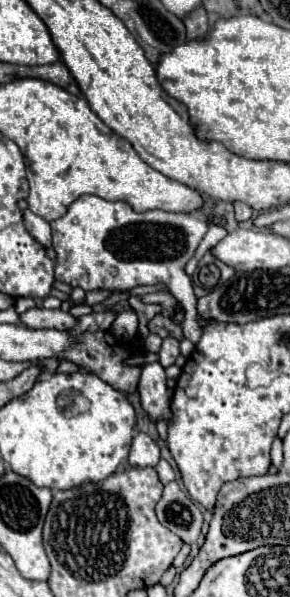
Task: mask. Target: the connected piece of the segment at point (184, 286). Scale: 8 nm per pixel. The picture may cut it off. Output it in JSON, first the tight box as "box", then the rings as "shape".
{"box":[50,195,208,343],"shape":[[[82,195],[76,199],[68,213],[60,219],[50,223],[52,227],[52,247],[56,251],[56,281],[68,283],[72,287],[82,287],[84,291],[90,289],[110,289],[110,291],[126,291],[138,285],[152,285],[152,283],[166,283],[170,293],[182,303],[186,317],[182,323],[184,337],[192,343],[198,343],[203,329],[196,321],[196,295],[192,291],[192,281],[184,273],[184,265],[194,255],[198,243],[208,231],[206,221],[196,219],[196,215],[188,213],[168,213],[168,211],[146,211],[134,213],[130,205],[124,201],[106,201],[98,195]]]}

